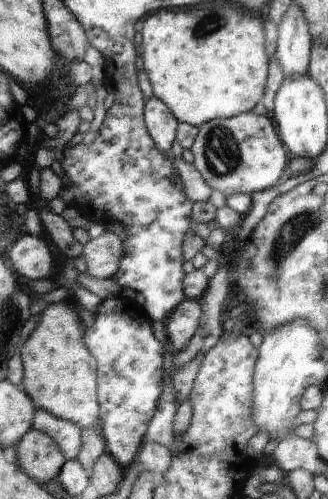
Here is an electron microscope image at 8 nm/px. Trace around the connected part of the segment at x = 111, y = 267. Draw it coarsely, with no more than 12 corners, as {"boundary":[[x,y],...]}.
{"boundary":[[106,230],[82,246],[92,279],[117,274],[123,241]]}

